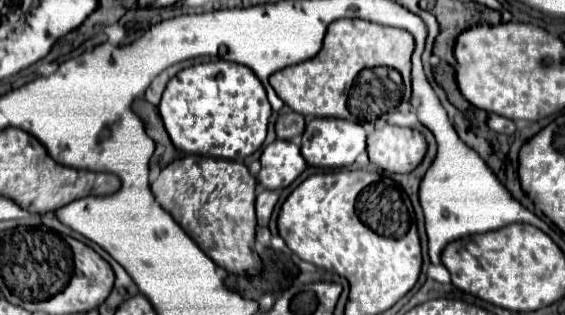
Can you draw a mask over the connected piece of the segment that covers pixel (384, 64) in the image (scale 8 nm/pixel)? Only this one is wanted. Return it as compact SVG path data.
M341 19L329 25L323 47L313 59L273 73L269 83L285 105L301 115L339 117L365 125L391 113L403 101L403 95L407 111L413 49L413 35L405 29L385 27L363 19Z

